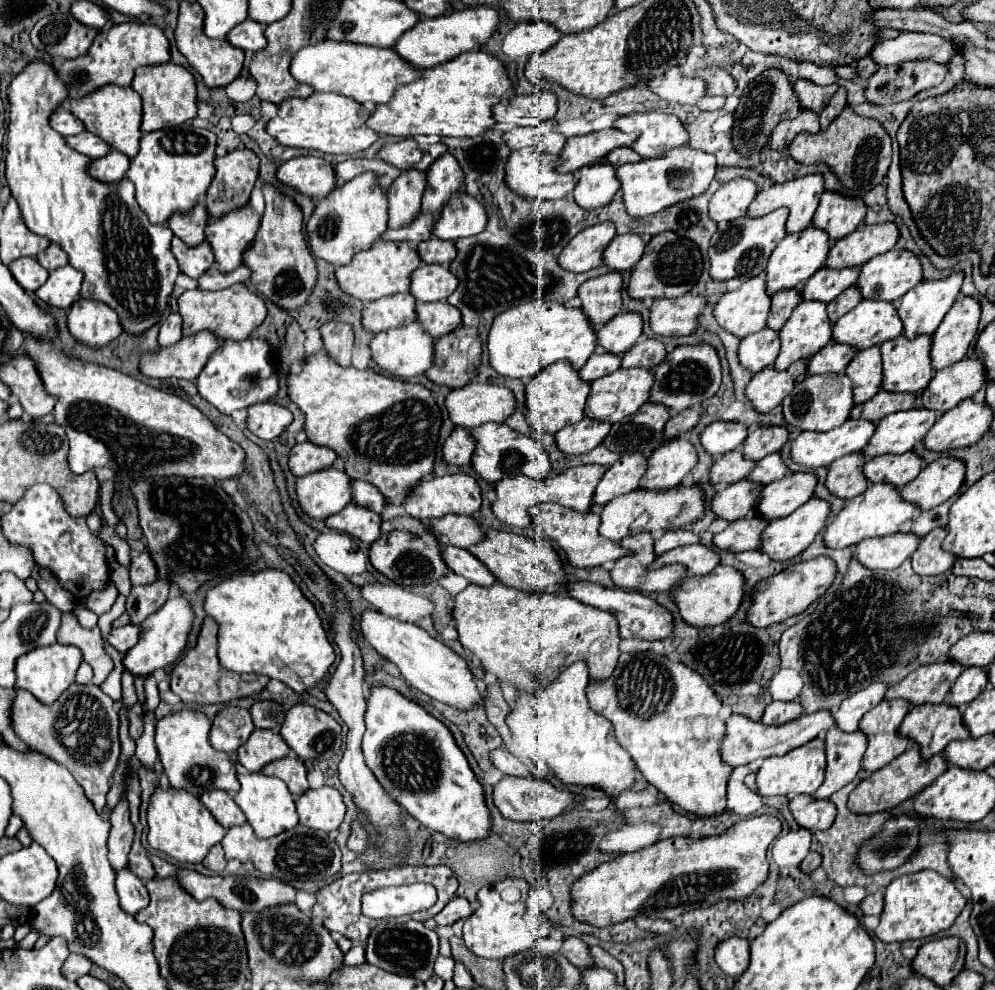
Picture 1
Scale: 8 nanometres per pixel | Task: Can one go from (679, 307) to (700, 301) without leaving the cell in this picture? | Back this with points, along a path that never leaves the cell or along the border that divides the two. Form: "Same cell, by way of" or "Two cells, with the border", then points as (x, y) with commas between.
Same cell, by way of (687, 311)

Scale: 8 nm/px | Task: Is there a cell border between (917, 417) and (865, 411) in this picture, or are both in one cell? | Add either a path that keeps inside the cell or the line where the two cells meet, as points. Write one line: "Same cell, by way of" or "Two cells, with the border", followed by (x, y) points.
Two cells, with the border (875, 423), (879, 422), (882, 418), (888, 417), (890, 414), (895, 414), (896, 412), (909, 410), (915, 408), (917, 405)

